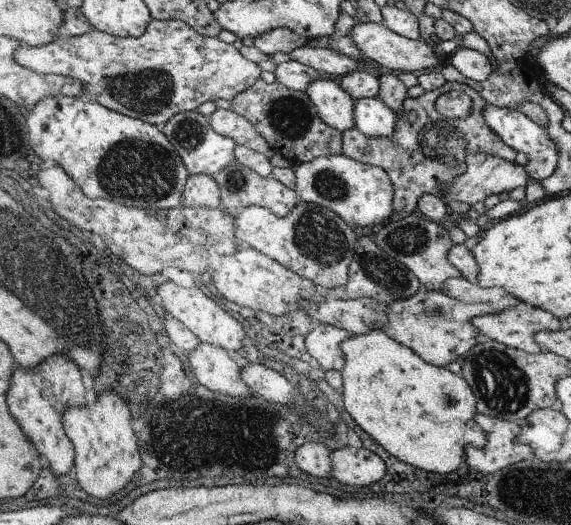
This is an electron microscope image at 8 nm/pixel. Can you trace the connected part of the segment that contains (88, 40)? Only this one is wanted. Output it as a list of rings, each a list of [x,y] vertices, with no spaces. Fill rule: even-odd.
[[[153,19],[140,37],[116,37],[93,28],[84,35],[68,39],[59,36],[52,43],[38,47],[22,44],[16,52],[16,60],[42,75],[70,76],[71,79],[83,81],[86,84],[86,100],[158,126],[167,123],[177,113],[194,111],[208,100],[235,99],[240,92],[252,87],[261,74],[261,68],[243,58],[234,45],[221,42],[217,37],[204,37],[179,19]]]

